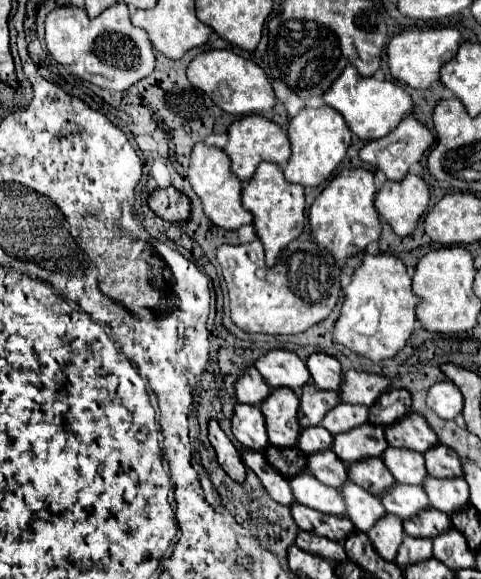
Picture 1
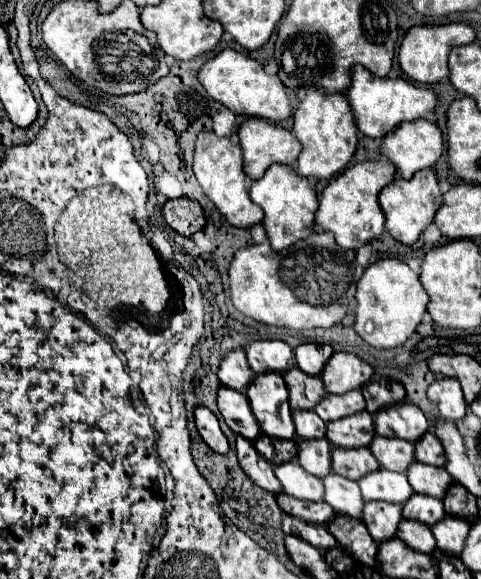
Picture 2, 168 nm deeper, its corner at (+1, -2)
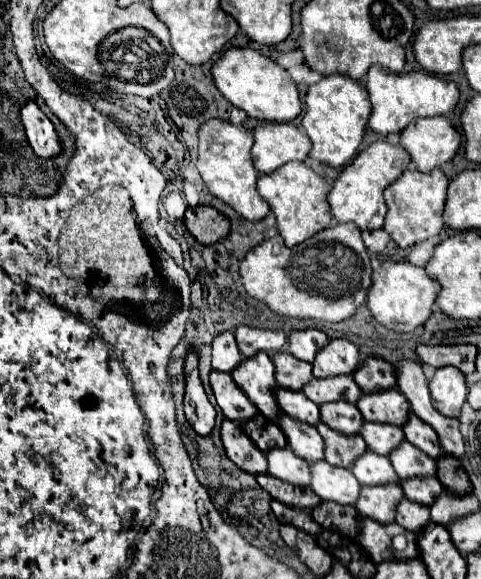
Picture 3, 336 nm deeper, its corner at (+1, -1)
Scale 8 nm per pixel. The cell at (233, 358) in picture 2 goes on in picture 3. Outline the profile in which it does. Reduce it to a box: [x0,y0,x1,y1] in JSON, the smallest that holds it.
[212,331,242,373]

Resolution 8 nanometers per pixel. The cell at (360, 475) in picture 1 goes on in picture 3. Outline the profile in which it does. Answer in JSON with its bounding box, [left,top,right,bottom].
[318,423,368,469]

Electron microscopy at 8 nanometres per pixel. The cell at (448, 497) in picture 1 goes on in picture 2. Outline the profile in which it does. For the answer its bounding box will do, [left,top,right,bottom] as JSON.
[406,460,454,498]

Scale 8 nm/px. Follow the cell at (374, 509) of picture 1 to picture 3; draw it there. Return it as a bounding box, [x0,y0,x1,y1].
[310,461,360,505]

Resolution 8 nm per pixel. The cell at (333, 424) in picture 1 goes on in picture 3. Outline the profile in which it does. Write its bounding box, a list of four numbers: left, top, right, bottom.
[304,375,362,405]

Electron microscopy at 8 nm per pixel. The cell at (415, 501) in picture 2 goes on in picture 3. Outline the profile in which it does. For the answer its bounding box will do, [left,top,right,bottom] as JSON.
[402,477,444,507]

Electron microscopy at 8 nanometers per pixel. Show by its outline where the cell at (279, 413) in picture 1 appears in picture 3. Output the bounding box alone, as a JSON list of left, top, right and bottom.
[232,355,282,423]

